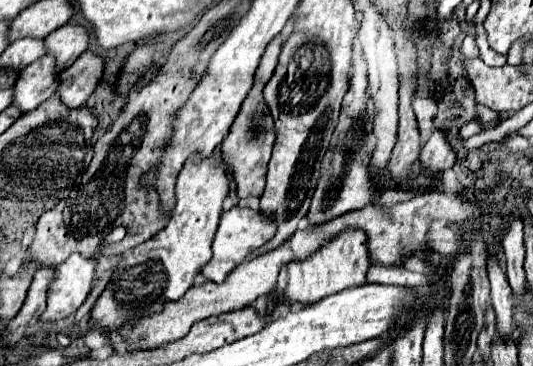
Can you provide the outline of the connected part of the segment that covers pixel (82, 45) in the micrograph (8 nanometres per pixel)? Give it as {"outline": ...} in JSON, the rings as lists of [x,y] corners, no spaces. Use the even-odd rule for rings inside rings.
{"outline":[[[63,25],[45,37],[47,51],[55,55],[57,69],[63,71],[73,65],[73,61],[87,49],[89,31],[81,25]]]}

